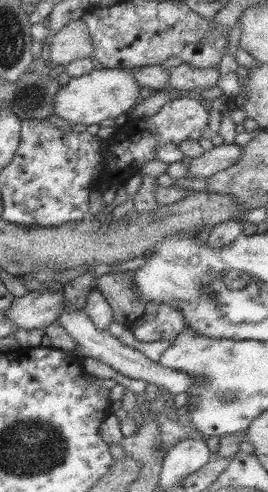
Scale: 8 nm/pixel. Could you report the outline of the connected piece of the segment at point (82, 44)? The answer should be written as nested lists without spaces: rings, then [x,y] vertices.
[[[81,19],[70,21],[46,41],[45,57],[51,65],[68,66],[74,59],[92,58],[93,53],[91,36]]]

